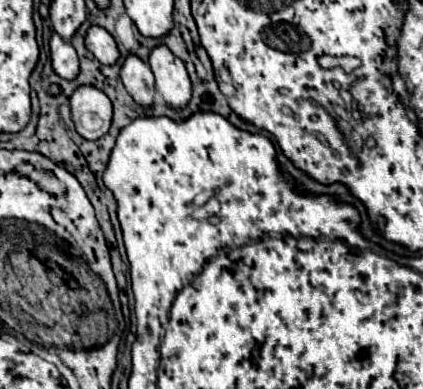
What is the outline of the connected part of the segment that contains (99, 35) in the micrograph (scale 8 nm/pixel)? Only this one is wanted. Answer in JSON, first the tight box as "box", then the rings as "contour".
{"box":[85,25,119,65],"contour":[[[93,25],[87,29],[85,35],[85,47],[103,63],[103,65],[113,65],[119,57],[115,39],[99,25]]]}

